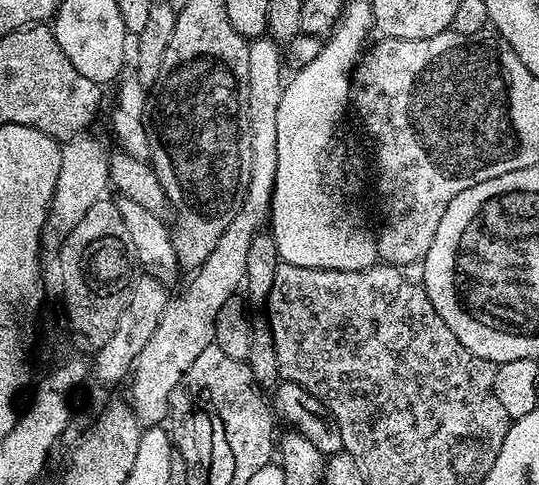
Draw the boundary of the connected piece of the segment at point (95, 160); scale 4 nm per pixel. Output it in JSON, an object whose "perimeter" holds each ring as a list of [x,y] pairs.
{"perimeter":[[[91,134],[75,136],[61,145],[60,178],[56,178],[56,190],[46,214],[46,225],[42,228],[40,244],[50,254],[57,253],[66,235],[92,210],[97,200],[103,199],[105,188],[110,184],[110,156],[106,148]]]}

